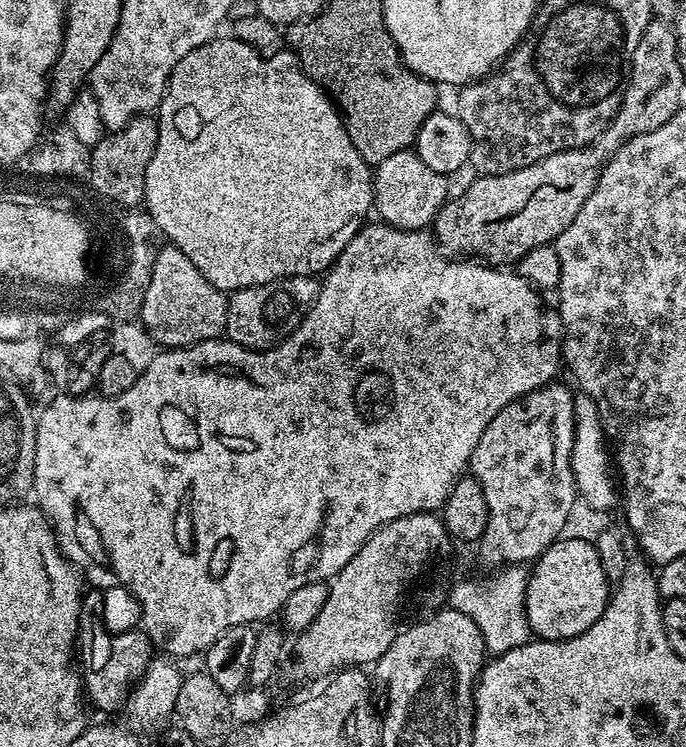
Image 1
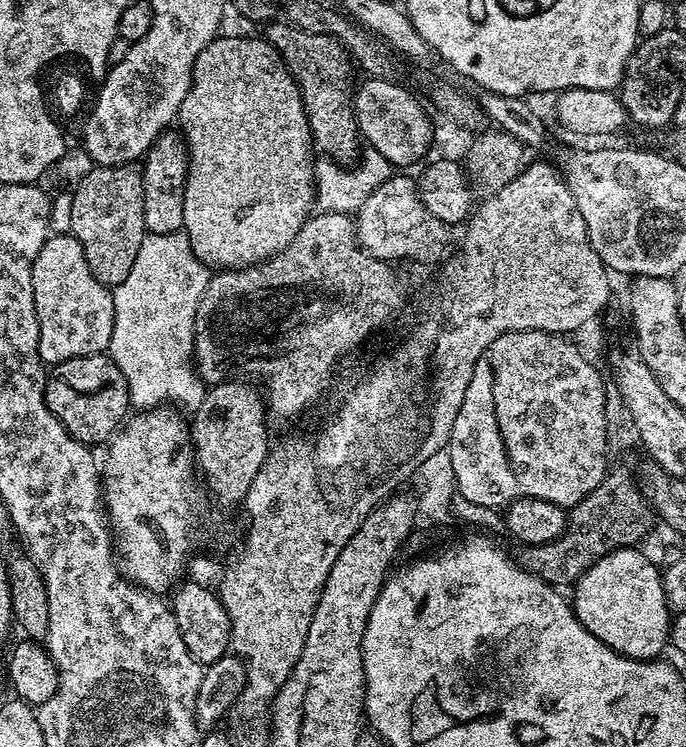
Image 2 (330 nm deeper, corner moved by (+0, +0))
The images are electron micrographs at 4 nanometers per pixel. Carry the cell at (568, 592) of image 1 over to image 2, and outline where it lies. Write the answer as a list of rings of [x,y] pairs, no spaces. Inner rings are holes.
[[[620,548],[594,562],[571,589],[570,603],[578,622],[607,648],[631,660],[656,660],[670,640],[670,609],[662,590],[661,569],[636,551],[640,550]]]

